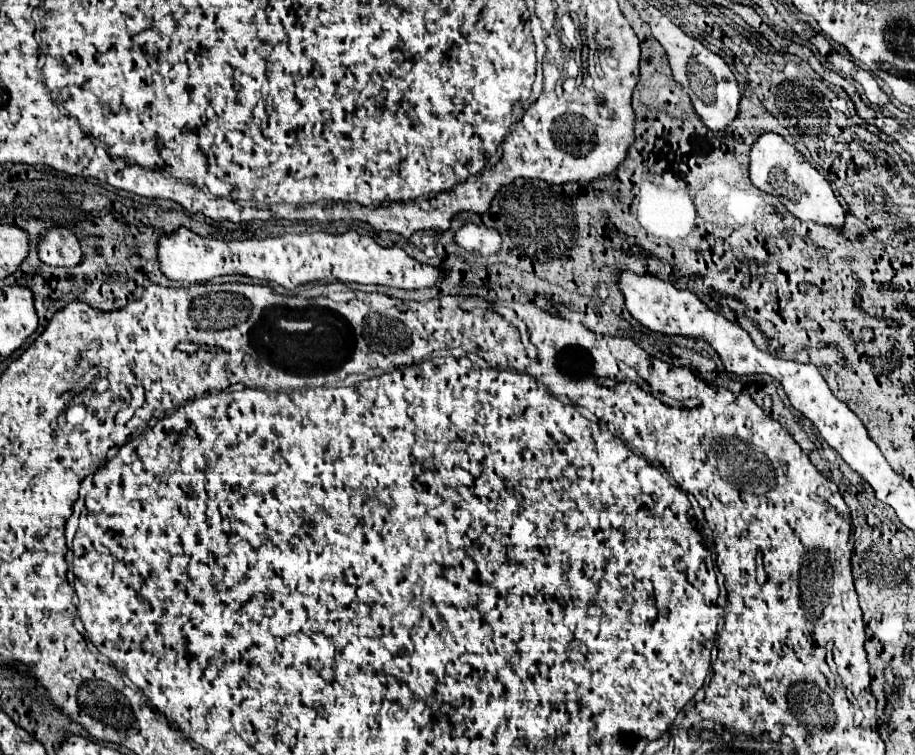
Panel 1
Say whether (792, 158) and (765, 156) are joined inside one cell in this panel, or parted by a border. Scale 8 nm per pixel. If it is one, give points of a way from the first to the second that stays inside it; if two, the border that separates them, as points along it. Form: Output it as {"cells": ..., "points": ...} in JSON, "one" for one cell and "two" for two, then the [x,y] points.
{"cells":"one","points":[[778,157]]}

